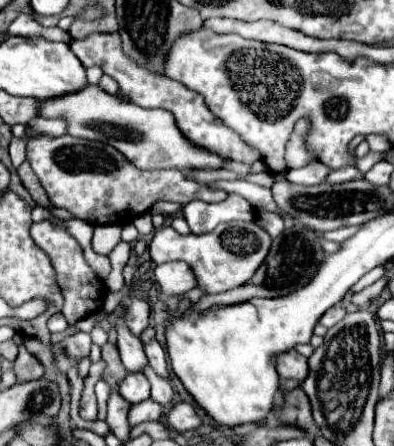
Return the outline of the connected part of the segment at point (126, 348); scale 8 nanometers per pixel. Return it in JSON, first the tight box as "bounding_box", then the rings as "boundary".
{"bounding_box":[117,314,147,372],"boundary":[[[123,314],[117,320],[117,348],[127,372],[143,372],[143,368],[147,366],[143,342],[137,336],[133,336],[129,328],[123,324]]]}

